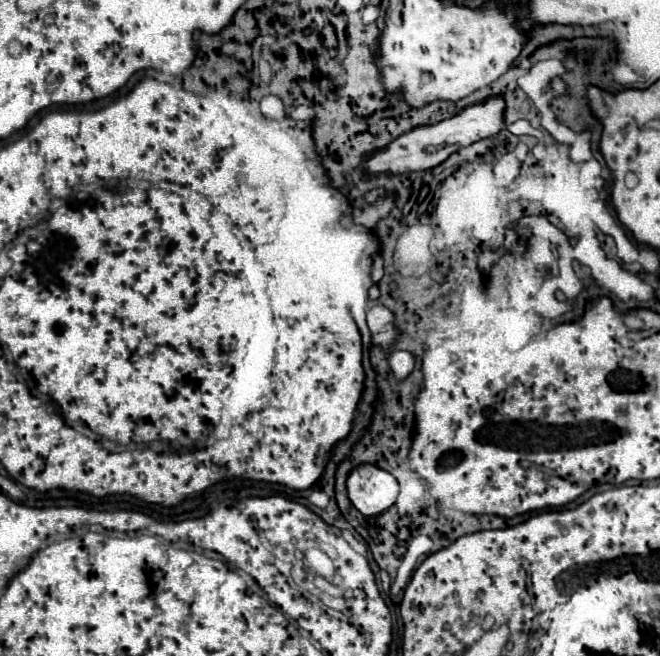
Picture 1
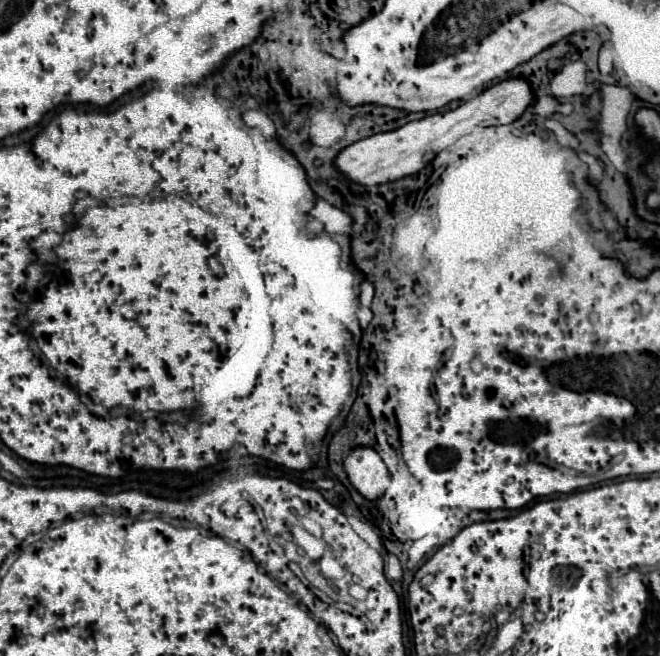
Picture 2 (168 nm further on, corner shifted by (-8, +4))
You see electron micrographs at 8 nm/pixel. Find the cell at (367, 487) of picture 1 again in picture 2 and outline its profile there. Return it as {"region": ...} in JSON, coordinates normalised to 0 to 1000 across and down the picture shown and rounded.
{"region":[[[539,681],[530,694],[524,694],[521,715],[530,727],[530,736],[558,764],[576,761],[591,739],[591,721],[585,706],[561,681]]]}

